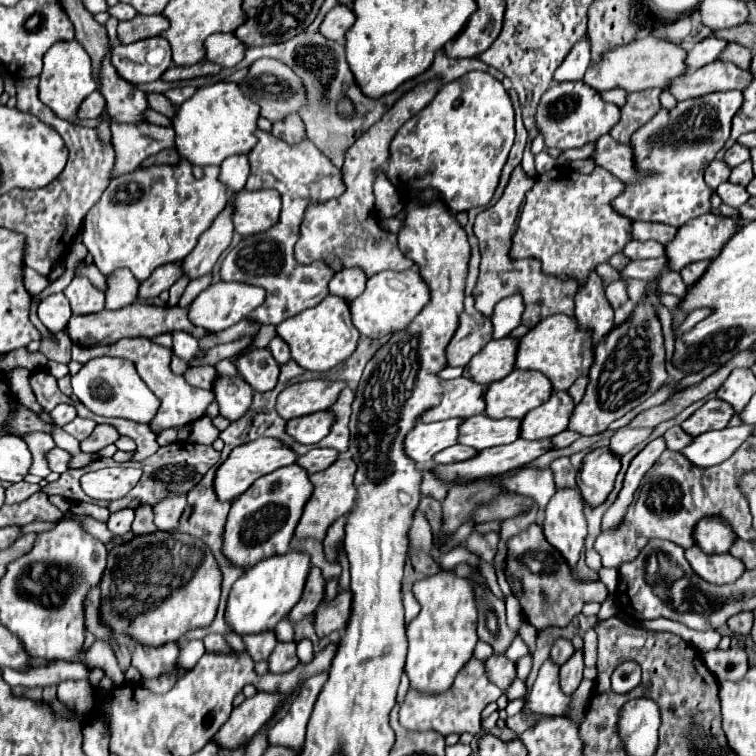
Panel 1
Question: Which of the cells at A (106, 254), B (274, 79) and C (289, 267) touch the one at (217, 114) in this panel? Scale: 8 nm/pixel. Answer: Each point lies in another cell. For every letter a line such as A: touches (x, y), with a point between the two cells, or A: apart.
A: touches (188, 160)
B: touches (250, 98)
C: touches (256, 143)

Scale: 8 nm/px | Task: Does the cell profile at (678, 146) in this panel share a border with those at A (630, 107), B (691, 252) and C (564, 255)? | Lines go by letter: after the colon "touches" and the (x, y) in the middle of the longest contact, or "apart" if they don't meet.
A: touches (643, 125)
B: touches (693, 218)
C: touches (617, 210)

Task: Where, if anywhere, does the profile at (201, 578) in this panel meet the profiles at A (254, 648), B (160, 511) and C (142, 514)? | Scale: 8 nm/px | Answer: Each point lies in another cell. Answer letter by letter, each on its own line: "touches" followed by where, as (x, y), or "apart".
A: apart
B: touches (166, 530)
C: touches (145, 533)

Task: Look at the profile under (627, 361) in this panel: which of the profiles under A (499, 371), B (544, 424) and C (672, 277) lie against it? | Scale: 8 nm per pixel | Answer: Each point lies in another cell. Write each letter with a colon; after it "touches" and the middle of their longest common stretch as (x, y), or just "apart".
A: apart
B: touches (569, 416)
C: touches (656, 286)

